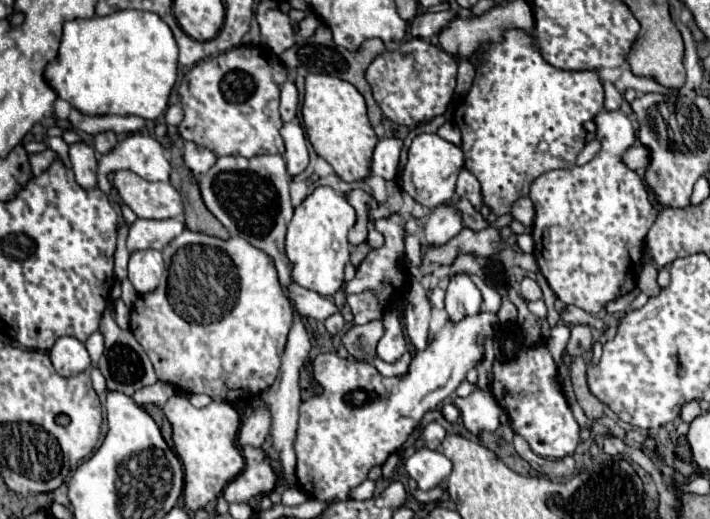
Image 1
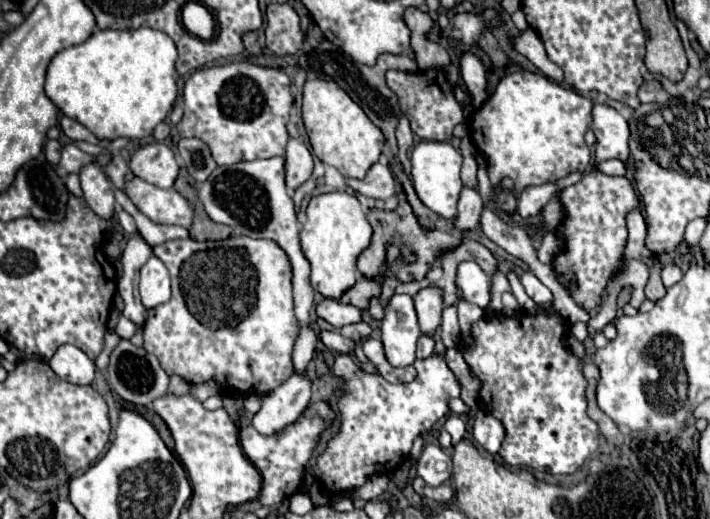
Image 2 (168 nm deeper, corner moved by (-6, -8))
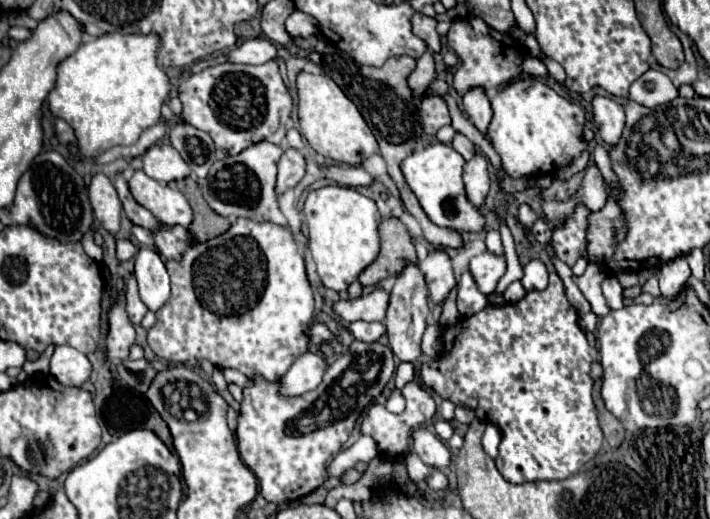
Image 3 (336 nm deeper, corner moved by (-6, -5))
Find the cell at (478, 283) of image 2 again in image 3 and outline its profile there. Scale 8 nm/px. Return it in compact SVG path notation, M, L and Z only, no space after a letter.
M482 252L470 260L470 274L476 280L482 294L492 294L498 280L506 272L504 256L494 256L492 252Z

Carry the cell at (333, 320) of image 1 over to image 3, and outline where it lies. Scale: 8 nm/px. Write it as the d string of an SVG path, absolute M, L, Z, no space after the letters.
M352 322L346 328L360 342L376 342L386 332L384 324L380 322Z

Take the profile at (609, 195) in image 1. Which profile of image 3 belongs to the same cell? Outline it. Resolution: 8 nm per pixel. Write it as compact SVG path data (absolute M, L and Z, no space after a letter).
M596 96L592 100L592 116L602 142L608 146L618 144L624 130L624 108L610 98Z

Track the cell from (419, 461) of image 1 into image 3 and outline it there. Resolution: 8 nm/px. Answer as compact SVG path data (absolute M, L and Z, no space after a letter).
M418 428L412 434L412 448L420 456L420 460L430 468L444 470L450 464L450 450L436 434L428 432L426 428Z

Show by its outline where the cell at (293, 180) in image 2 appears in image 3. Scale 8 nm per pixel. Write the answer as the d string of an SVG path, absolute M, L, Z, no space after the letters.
M286 148L280 162L278 162L278 184L276 184L276 192L282 194L288 188L296 186L306 172L306 160L302 156L302 152L298 152L296 148Z

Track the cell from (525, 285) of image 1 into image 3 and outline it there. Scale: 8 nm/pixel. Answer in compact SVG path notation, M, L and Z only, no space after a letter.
M530 260L524 266L524 276L522 276L522 286L526 292L532 290L544 290L548 286L548 272L546 266L540 260Z

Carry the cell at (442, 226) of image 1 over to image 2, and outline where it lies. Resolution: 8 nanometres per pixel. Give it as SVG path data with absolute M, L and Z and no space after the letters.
M464 187L460 193L460 201L458 201L458 217L456 217L456 227L460 231L466 229L474 229L480 221L480 213L484 209L484 201L478 193L478 189L474 187Z

